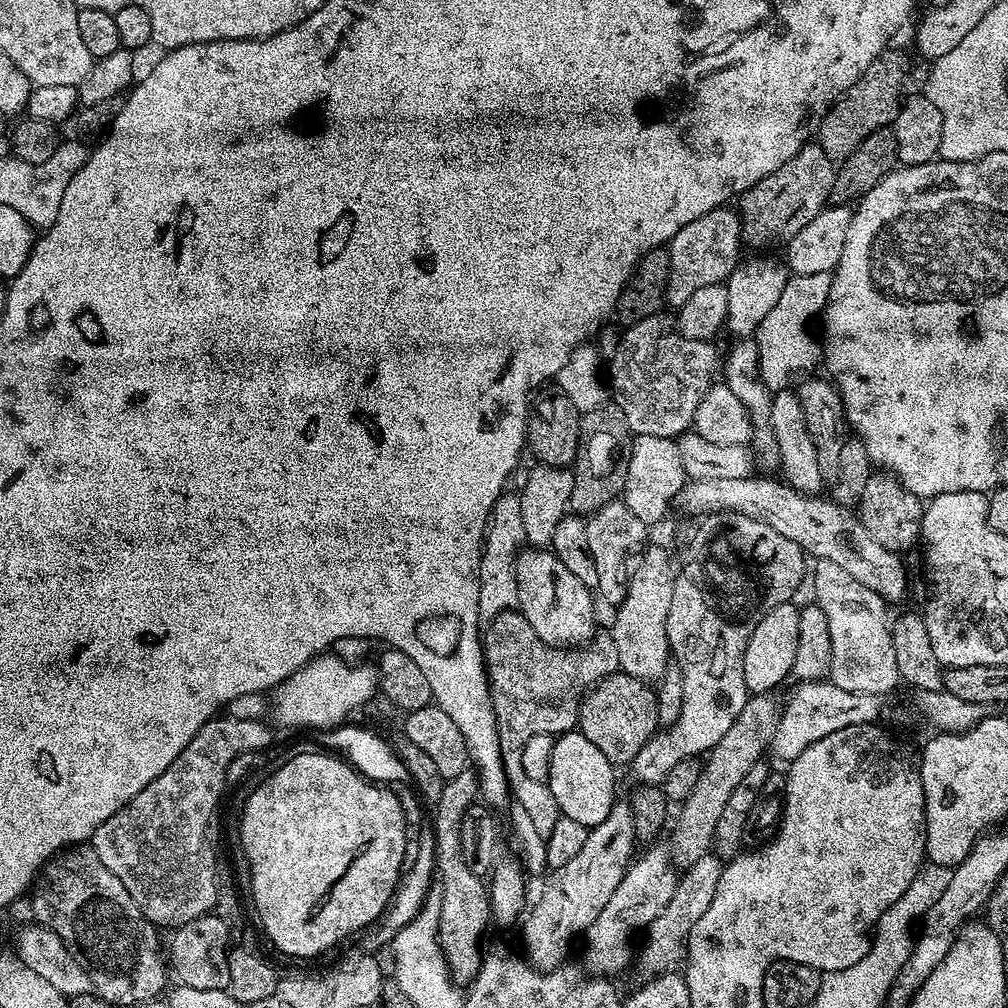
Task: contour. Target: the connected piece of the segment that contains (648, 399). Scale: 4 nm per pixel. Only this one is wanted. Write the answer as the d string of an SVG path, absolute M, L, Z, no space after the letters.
M667 314L644 318L623 330L625 332L612 352L612 365L606 368L611 399L619 404L622 414L626 414L626 422L636 436L681 436L692 428L698 404L714 383L712 375L716 376L718 372L717 345L707 340L686 338L676 327L673 317Z

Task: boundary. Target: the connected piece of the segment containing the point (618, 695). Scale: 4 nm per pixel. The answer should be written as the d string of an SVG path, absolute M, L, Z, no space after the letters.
M622 671L615 672L601 680L595 688L584 693L580 701L580 723L578 730L613 766L631 765L632 759L646 746L650 737L658 731L658 714L656 713L656 694L651 683L628 676Z

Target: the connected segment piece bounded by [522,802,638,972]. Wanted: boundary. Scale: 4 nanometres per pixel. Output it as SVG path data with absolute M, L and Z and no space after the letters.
M617 802L613 804L610 814L606 814L605 820L588 830L582 850L578 850L578 854L574 854L566 866L558 866L547 873L548 881L541 886L540 897L533 904L531 901L522 920L522 952L533 968L541 972L553 972L569 959L568 940L574 939L579 932L580 935L587 933L594 918L602 914L602 906L610 902L610 894L618 890L618 882L622 882L632 863L632 851L636 847L638 841L634 830L634 814L627 803Z

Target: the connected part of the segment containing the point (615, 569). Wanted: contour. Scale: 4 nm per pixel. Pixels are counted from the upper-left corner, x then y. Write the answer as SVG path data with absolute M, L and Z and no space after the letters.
M620 498L587 517L586 538L590 541L590 554L594 558L594 566L598 569L598 586L595 591L599 599L601 596L606 603L612 604L611 606L619 606L624 600L630 565L634 558L641 555L642 546L649 543L648 532L649 525L644 524L642 518L637 518L634 510L630 510L630 506L626 506Z

